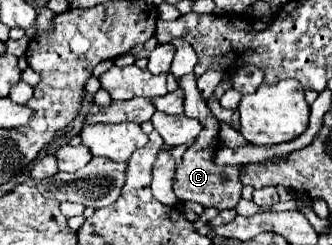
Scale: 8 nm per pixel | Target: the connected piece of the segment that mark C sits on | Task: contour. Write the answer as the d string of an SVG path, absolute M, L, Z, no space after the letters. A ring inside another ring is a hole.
M189 74L187 78L181 78L179 88L183 88L183 92L185 92L185 116L197 118L203 124L203 130L199 132L197 140L183 154L181 164L177 164L177 174L175 174L175 182L173 182L175 196L179 200L191 200L191 202L199 202L201 206L215 206L219 210L235 208L241 198L241 188L243 188L243 184L239 180L241 166L215 162L215 152L217 152L215 140L219 140L217 138L219 136L219 122L213 118L211 110L207 108L205 100L201 98L197 84L195 84L195 76Z

